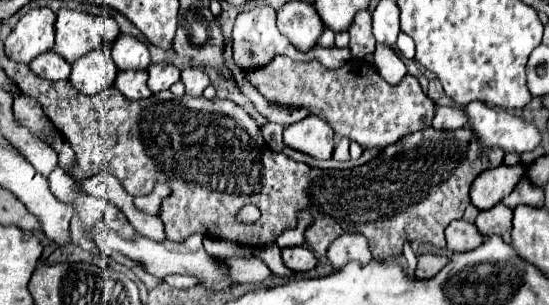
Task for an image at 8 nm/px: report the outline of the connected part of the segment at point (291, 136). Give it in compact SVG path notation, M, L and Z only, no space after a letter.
M309 114L307 118L285 128L283 142L313 158L331 158L335 134L325 120Z

